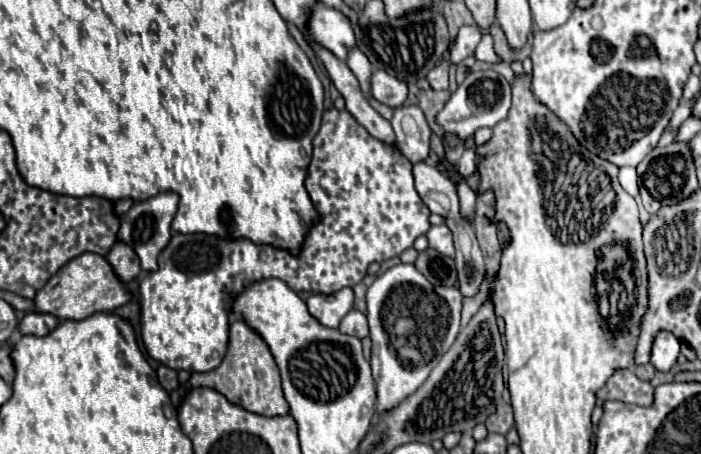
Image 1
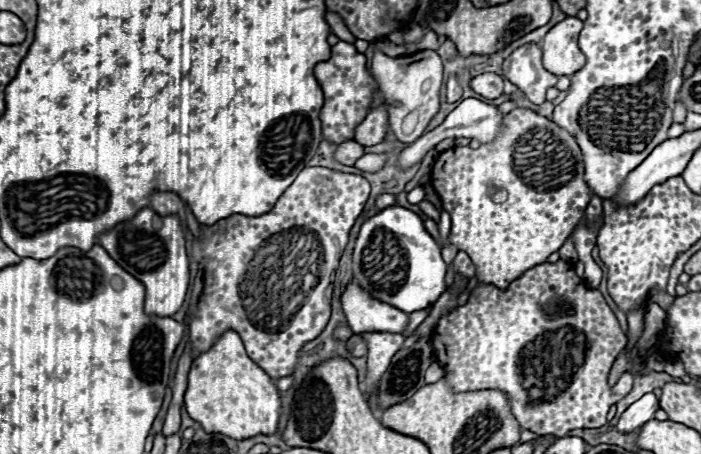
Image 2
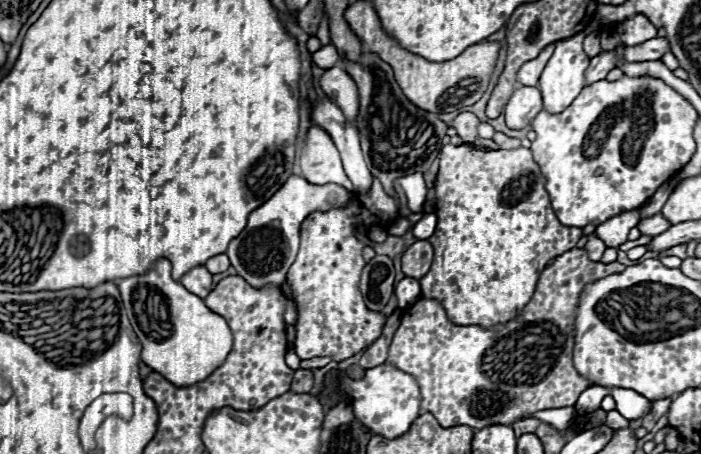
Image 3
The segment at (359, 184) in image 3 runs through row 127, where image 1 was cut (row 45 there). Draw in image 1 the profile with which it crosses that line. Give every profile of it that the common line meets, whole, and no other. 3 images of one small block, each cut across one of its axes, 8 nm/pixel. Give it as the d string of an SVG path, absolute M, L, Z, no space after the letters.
M316 2L310 10L306 34L310 36L310 40L330 50L340 60L346 60L348 50L356 44L350 20L342 12L336 12L334 8L328 8L320 2Z

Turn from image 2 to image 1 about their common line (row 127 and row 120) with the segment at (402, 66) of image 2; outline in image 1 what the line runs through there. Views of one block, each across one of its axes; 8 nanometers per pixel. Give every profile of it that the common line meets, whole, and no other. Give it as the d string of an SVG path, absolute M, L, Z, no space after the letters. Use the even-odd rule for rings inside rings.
M400 106L394 110L394 116L392 116L392 128L396 132L396 148L400 148L400 152L410 160L410 162L424 162L428 156L430 156L430 136L432 136L432 130L426 122L426 116L424 112L418 108L418 106ZM404 116L416 116L416 124L414 124L414 130L412 132L406 132L406 126L402 126L402 120Z

